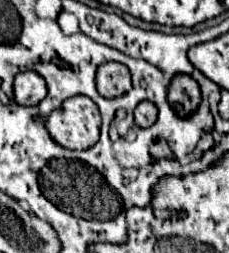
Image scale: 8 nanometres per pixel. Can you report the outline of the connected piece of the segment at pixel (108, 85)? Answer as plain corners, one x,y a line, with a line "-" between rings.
114,61
104,63
98,67
96,85
98,85
98,93
102,97
106,97
106,99
120,97
132,89
130,71
122,63
114,63

